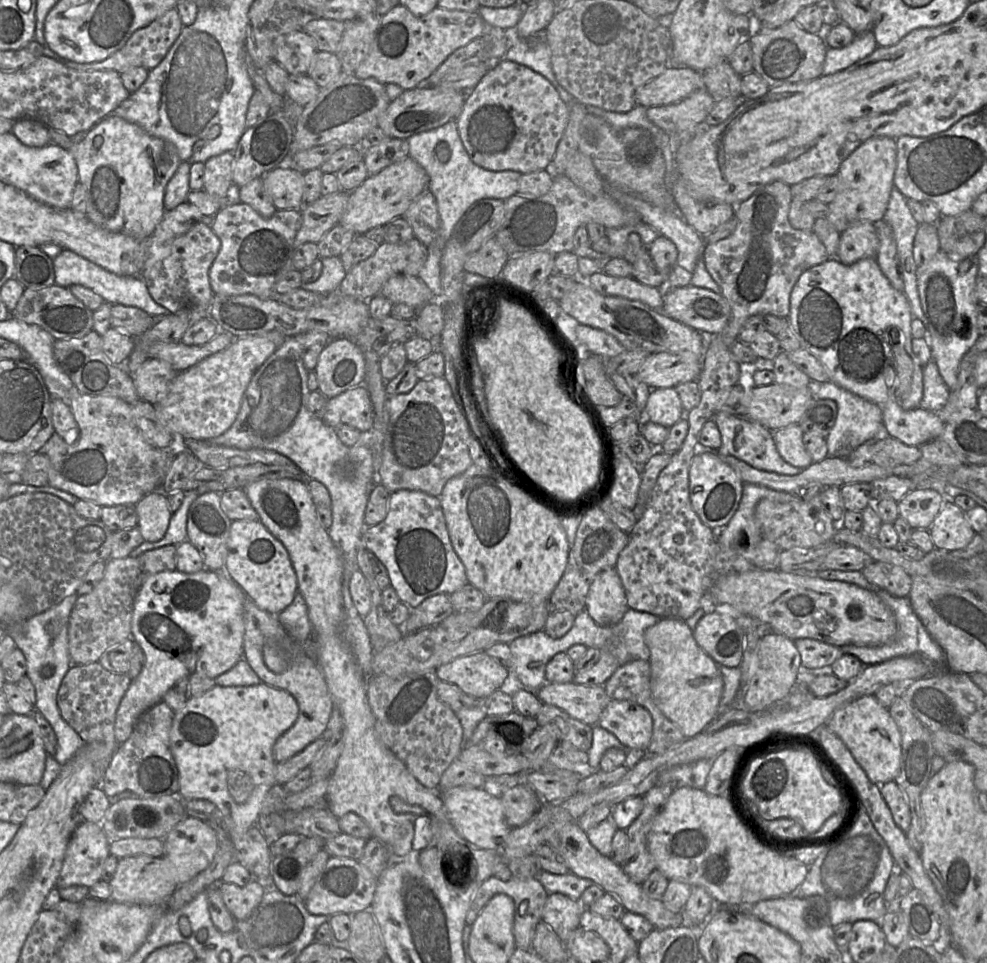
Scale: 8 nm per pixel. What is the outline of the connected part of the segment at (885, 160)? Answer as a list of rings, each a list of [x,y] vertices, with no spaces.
[[[872,137],[856,148],[840,165],[839,191],[828,204],[826,220],[840,233],[862,222],[882,220],[888,206],[897,164],[896,140],[890,137]]]

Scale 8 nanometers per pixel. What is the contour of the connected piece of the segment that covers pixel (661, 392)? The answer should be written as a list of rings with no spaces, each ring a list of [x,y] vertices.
[[[675,388],[652,389],[644,409],[644,418],[671,428],[685,417],[681,400]]]

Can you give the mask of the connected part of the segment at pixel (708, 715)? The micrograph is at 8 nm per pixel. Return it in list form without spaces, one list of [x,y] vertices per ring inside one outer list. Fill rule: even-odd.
[[[662,618],[646,630],[645,642],[650,649],[650,689],[655,704],[670,721],[679,727],[686,739],[697,736],[720,713],[724,682],[719,666],[697,644],[693,630],[684,620]]]

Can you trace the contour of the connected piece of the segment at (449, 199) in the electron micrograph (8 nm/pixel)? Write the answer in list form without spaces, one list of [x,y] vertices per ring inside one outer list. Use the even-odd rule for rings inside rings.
[[[456,120],[415,134],[408,139],[409,156],[414,159],[429,176],[429,189],[433,193],[439,211],[440,228],[435,241],[427,247],[427,258],[418,277],[430,288],[435,298],[441,298],[440,261],[443,249],[464,213],[477,201],[485,198],[507,200],[518,193],[522,174],[518,171],[490,171],[476,165],[469,157],[460,139]],[[440,142],[448,146],[445,163],[437,160],[435,150]]]

